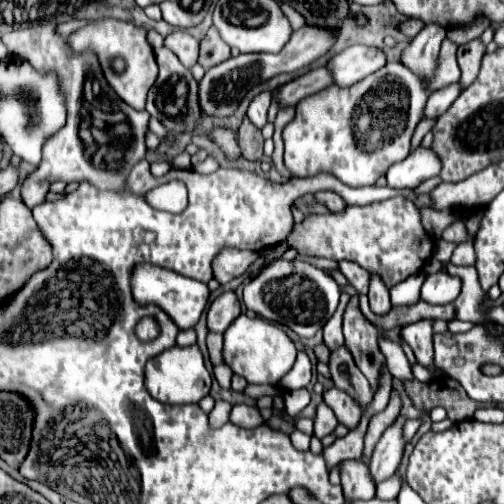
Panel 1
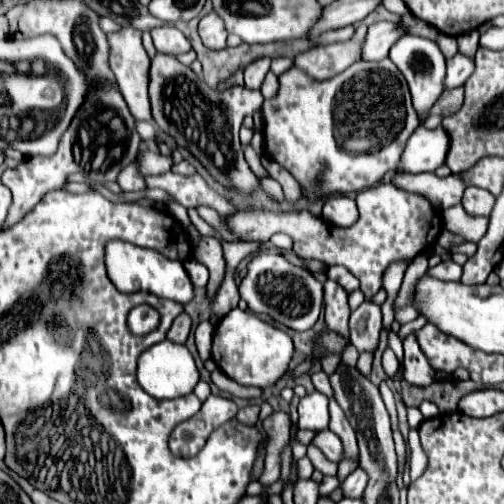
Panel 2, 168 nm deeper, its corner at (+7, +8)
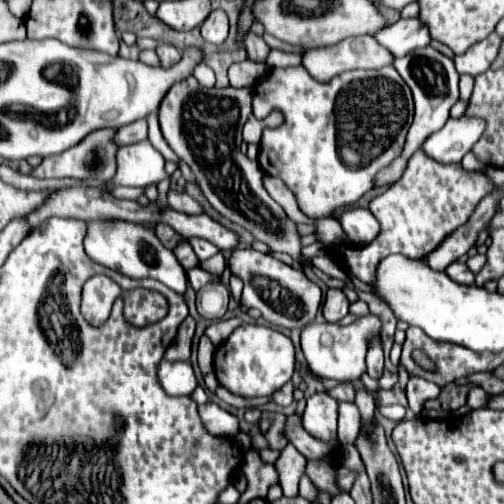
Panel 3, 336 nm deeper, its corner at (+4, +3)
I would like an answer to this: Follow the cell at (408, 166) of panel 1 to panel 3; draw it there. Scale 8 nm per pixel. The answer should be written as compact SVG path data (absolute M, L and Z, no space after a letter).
M458 117L458 119L448 119L448 123L432 133L422 149L436 161L452 163L452 161L462 161L462 157L472 151L476 141L482 137L486 129L486 121L480 117Z

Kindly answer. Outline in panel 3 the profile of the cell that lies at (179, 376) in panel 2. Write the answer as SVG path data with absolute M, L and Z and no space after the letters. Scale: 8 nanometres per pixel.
M162 359L160 365L158 365L158 377L160 377L164 391L172 397L190 395L198 387L196 375L194 375L192 365L188 361L168 363L168 361Z

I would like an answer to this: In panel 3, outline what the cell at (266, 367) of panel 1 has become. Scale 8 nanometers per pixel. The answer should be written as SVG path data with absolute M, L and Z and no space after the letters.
M242 325L238 327L214 353L214 373L218 383L234 395L242 397L270 397L284 383L292 379L294 373L294 345L292 341L262 325Z

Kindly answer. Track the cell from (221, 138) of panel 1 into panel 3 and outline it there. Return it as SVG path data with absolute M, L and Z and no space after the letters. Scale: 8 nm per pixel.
M194 77L176 83L164 97L158 119L170 149L192 169L204 197L232 223L250 231L272 251L288 253L294 261L302 259L302 245L296 223L262 187L262 169L240 153L242 125L252 113L252 89L224 87L206 89Z

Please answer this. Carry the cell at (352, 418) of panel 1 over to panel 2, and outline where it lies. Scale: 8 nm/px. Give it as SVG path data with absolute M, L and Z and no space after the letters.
M329 398L329 412L331 412L331 422L329 422L329 430L333 430L341 442L345 444L345 458L353 458L357 456L357 438L355 432L345 416L345 412L341 412L341 406L337 404L335 398Z

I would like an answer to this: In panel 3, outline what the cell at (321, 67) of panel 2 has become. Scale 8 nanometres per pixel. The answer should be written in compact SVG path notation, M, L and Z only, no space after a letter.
M350 37L332 47L320 47L302 55L302 65L316 81L330 81L332 77L352 69L382 69L392 65L394 55L372 37Z

